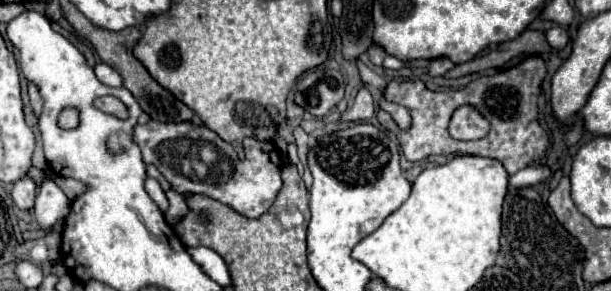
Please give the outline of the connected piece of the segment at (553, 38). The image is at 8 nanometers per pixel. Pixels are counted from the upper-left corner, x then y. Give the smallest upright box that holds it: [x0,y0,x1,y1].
[547,27,569,49]

